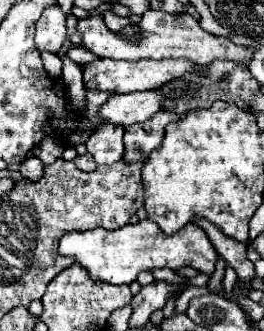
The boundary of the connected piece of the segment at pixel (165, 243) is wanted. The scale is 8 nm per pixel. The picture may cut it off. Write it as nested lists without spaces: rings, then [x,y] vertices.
[[[138,221],[128,223],[122,229],[108,231],[108,229],[90,229],[90,231],[70,231],[64,233],[60,239],[58,255],[62,257],[74,257],[74,261],[92,277],[94,281],[104,281],[112,285],[132,283],[140,271],[152,271],[156,267],[194,267],[202,273],[212,275],[214,263],[216,263],[216,249],[212,249],[212,243],[208,241],[204,229],[200,229],[194,223],[188,223],[174,235],[164,235],[162,229],[154,221]]]

